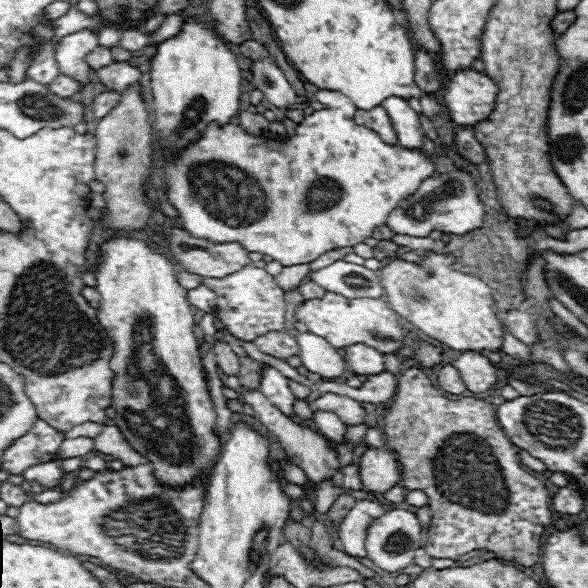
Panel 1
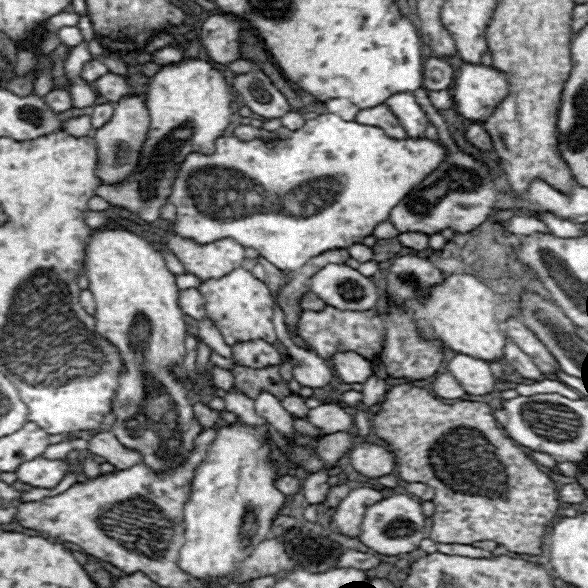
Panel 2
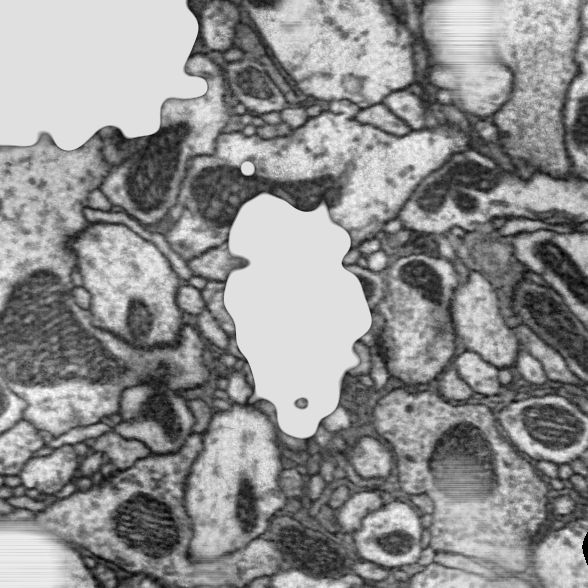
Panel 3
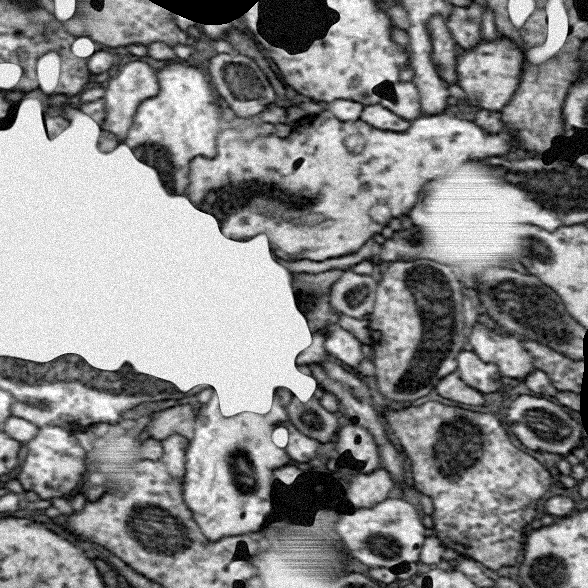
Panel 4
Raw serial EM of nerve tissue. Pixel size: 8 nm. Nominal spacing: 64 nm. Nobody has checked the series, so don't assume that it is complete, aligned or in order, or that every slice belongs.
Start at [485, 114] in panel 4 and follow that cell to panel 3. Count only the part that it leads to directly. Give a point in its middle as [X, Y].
[485, 129]

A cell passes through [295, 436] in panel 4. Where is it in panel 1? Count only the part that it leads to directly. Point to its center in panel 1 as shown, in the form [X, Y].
[275, 386]

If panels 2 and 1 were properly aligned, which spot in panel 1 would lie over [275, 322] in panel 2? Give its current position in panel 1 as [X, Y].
[283, 313]

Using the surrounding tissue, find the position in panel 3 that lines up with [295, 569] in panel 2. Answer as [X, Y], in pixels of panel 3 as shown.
[296, 571]

